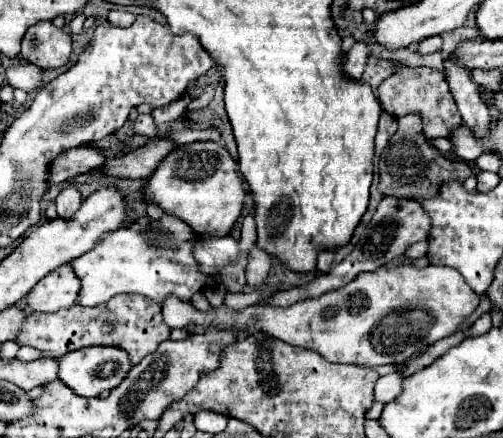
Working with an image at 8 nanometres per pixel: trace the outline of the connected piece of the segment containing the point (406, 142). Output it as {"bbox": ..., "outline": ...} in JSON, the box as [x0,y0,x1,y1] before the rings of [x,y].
{"bbox":[379,114,471,198],"outline":[[[407,114],[403,118],[397,118],[399,128],[387,142],[381,160],[379,160],[379,190],[385,196],[395,198],[415,198],[415,196],[433,196],[441,184],[459,180],[463,182],[467,176],[471,176],[471,168],[465,162],[451,162],[441,152],[437,152],[431,142],[423,136],[423,124],[417,114]]]}

